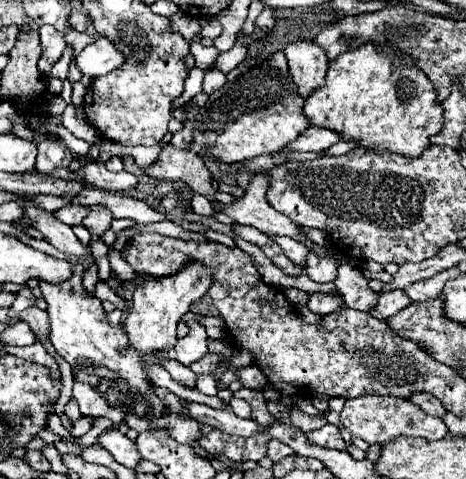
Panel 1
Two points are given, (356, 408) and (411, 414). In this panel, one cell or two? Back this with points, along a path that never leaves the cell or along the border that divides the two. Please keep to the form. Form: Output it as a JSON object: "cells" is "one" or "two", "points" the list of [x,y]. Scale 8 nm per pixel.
{"cells":"one","points":[[382,420]]}

